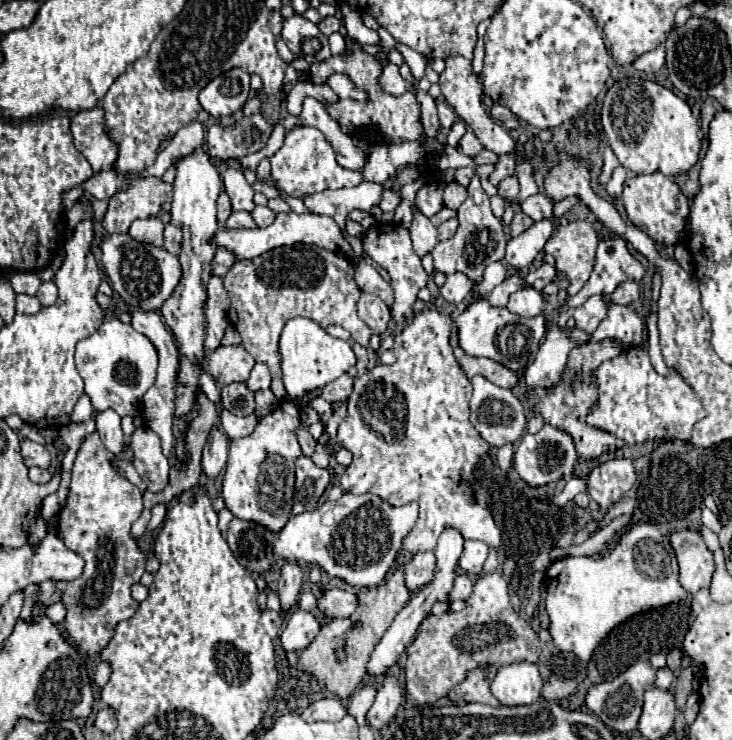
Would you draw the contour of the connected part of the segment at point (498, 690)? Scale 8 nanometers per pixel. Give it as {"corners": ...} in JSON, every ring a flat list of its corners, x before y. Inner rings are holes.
{"corners":[[509,664,497,672,491,682,491,694,503,706,533,704,541,694,543,680,537,664]]}

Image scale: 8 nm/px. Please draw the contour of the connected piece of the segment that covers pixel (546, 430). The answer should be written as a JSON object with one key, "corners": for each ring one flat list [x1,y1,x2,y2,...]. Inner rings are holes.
{"corners":[[545,424,537,434,527,432,521,438,521,442,515,446,515,454,513,454,515,470,529,486,557,482,557,480,561,480,561,476,565,480,571,478,573,470,575,470,575,462,577,462,577,452,575,452,575,444,571,440,571,436,567,436,565,432,559,432,557,428,551,428,549,424]]}

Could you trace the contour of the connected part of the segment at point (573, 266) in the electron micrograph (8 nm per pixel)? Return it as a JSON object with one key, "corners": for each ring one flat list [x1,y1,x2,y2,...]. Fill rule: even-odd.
{"corners":[[573,220,565,228,559,226,551,240,547,240,545,252,555,258,555,266,563,270,571,282,567,294,577,294,589,280,597,240,597,232,587,220]]}

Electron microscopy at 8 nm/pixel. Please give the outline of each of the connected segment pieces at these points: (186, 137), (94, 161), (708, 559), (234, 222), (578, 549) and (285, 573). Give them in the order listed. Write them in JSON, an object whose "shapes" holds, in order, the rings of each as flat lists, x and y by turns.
{"shapes":[[[191,122,187,128,181,128,175,138,167,144,167,148,159,154,157,162,145,172,147,176,157,176,161,178,165,174,165,170,173,164,175,158,185,156,197,148,201,148,205,144,205,130,201,122]],[[97,106,93,110,77,112,75,118,71,118,71,132,75,148,89,160,93,172,113,170,117,148,107,136,103,108]],[[681,530,669,536,671,548,679,558,679,582,685,590,697,592,709,588,711,576,715,572,713,554,707,550,699,532]],[[233,212,225,222,223,228,233,230,233,228,255,228,255,222,251,220,249,212]],[[623,514,623,516,619,516,619,518,615,518,611,524,607,524,603,530,599,530,597,534,593,534,589,540,585,540,583,544,579,544,579,546,571,546,571,548,567,548,567,550,559,550,559,548,553,548,551,550,551,560,557,560,557,558,563,558,563,556,583,556,583,554,597,554,597,552,601,552,613,538,615,538,615,534,621,530,621,528,625,528,627,524,631,522,631,516,629,514]],[[285,562,283,564,281,578,277,584,279,586,277,594,279,594,283,610,289,610,297,602,297,596,299,596,301,584,303,584,301,578,303,578,303,568,297,562]]]}

